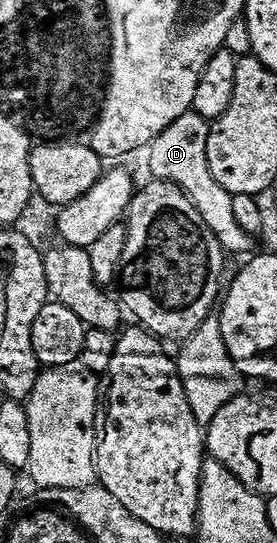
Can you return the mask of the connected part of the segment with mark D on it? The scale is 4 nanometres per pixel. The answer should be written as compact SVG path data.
M187 112L176 116L172 124L153 139L150 143L146 157L153 177L157 181L174 182L185 191L192 200L193 206L200 212L201 219L208 228L212 229L213 235L220 240L223 251L251 253L256 246L256 240L236 223L236 216L232 211L233 195L222 188L212 174L207 164L207 132L209 121L195 112Z

